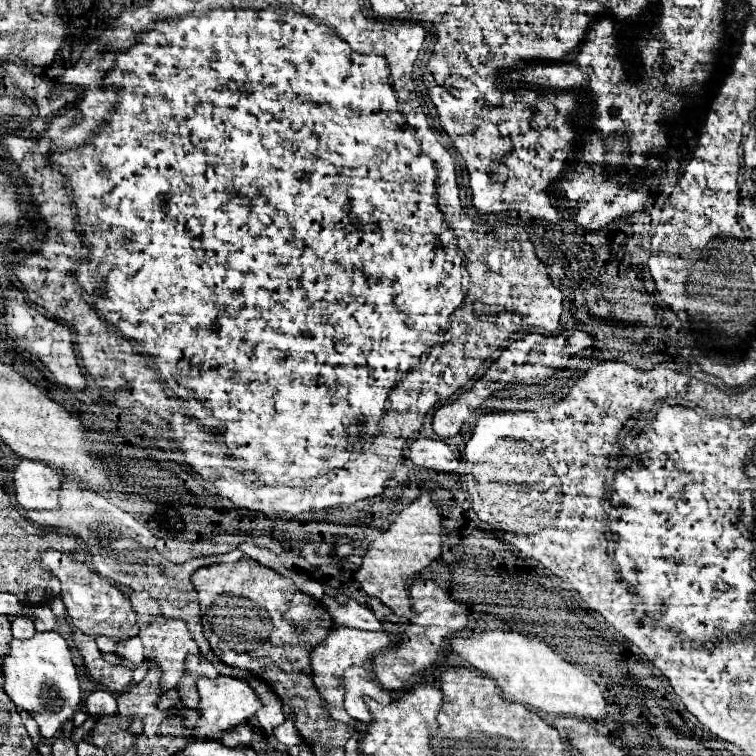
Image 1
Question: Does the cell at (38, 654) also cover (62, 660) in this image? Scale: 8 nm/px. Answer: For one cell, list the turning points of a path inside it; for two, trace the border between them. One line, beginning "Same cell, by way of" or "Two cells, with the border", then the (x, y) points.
Same cell, by way of (50, 653)

